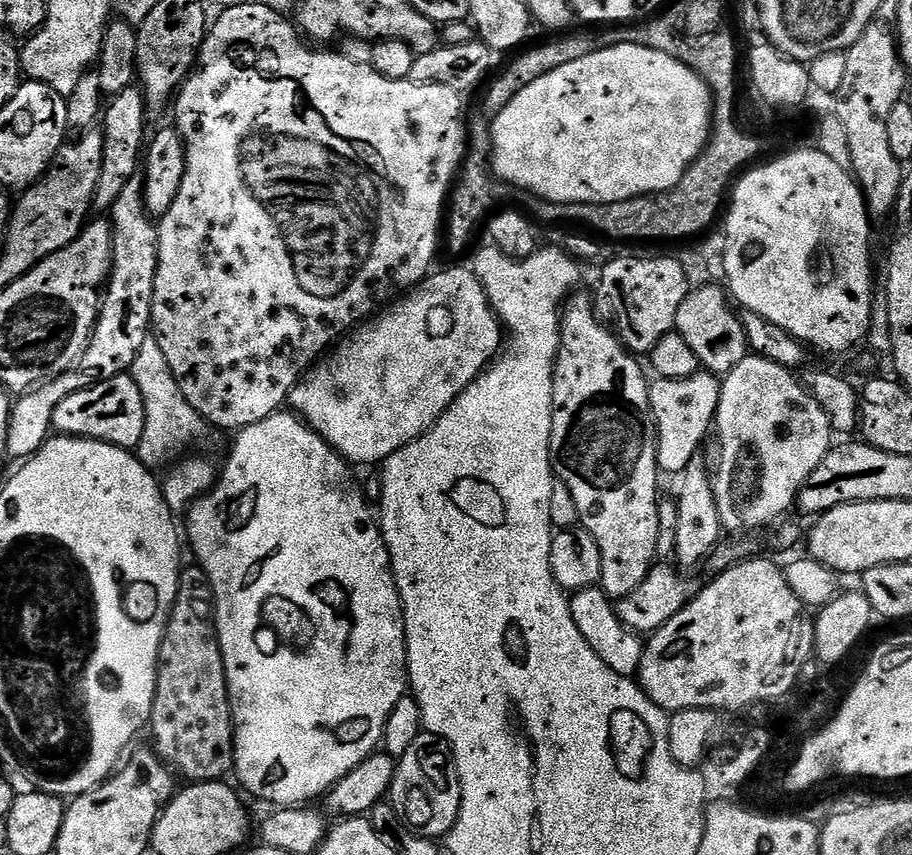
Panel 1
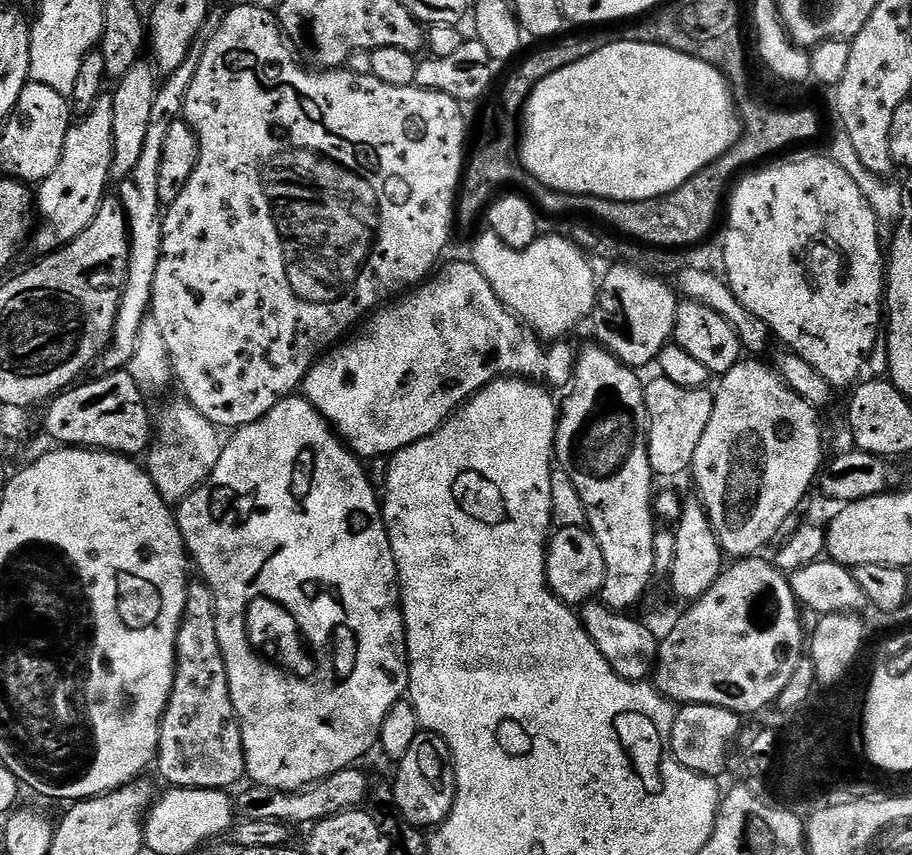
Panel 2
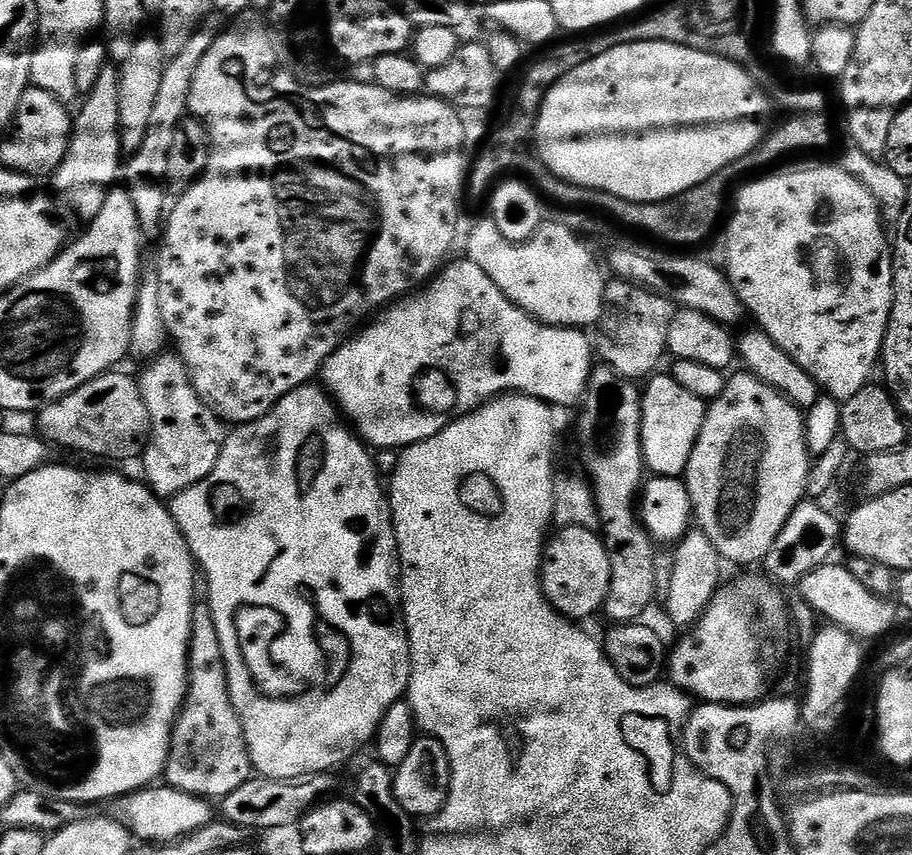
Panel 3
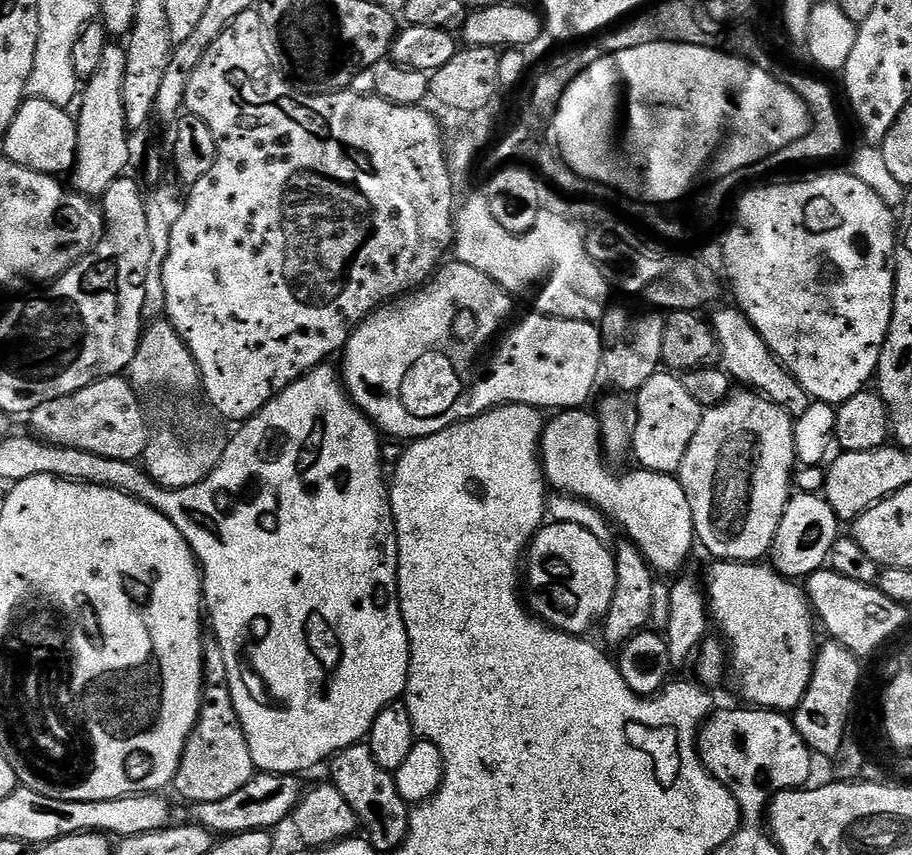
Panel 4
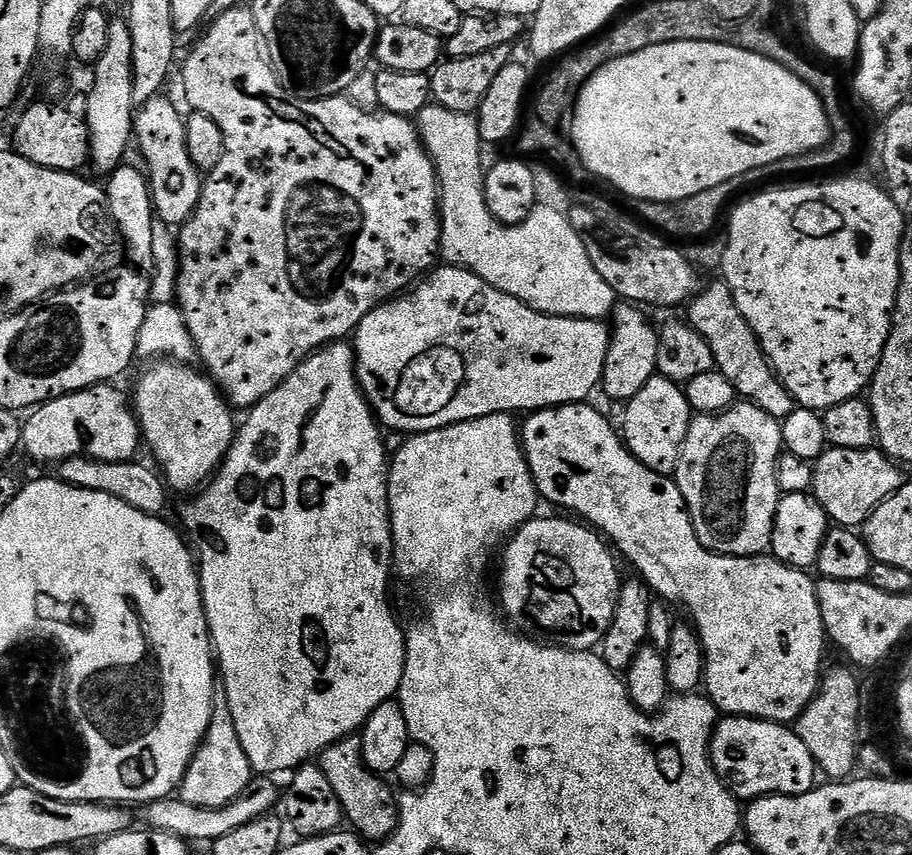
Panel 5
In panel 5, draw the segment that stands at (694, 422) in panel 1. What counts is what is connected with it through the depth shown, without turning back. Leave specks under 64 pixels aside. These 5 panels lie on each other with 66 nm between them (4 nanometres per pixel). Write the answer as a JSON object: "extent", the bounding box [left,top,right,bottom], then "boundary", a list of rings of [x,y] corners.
{"extent":[622,375,694,474],"boundary":[[[655,375],[632,400],[627,401],[624,412],[624,428],[622,439],[632,451],[632,455],[640,459],[650,470],[672,474],[676,471],[676,463],[680,461],[680,451],[686,442],[686,434],[690,430],[694,413],[686,398],[683,387]]]}

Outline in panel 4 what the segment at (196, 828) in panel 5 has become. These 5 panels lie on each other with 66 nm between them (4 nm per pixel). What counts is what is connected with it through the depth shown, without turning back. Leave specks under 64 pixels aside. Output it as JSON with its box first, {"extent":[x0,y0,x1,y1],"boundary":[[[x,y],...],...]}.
{"extent":[187,771,306,837],"boundary":[[[257,771],[234,794],[218,802],[202,802],[193,804],[187,810],[187,819],[194,824],[200,824],[211,832],[221,837],[233,836],[239,832],[259,832],[261,830],[275,829],[275,824],[280,824],[291,817],[292,812],[298,806],[298,802],[304,796],[306,784],[296,774],[278,774],[277,772]]]}

